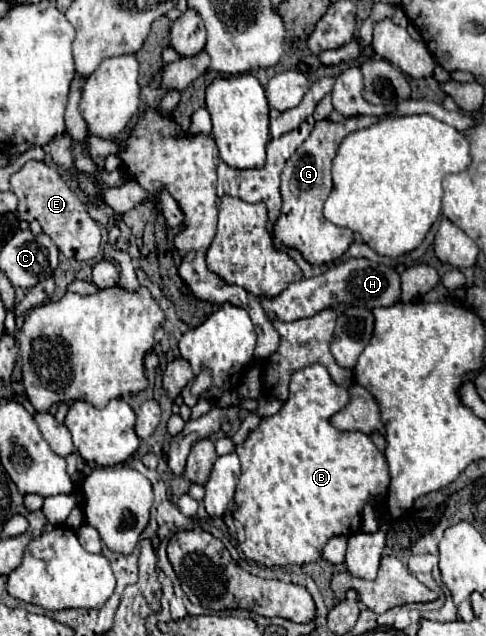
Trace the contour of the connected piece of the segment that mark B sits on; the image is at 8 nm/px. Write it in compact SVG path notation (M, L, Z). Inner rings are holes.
M309 365L291 375L289 399L283 403L281 411L261 419L259 427L253 429L241 445L234 444L229 437L217 440L218 456L237 451L241 459L241 479L223 521L247 559L267 567L313 563L321 557L321 551L331 537L349 537L361 531L367 503L373 503L379 513L385 509L389 491L389 465L385 455L371 443L369 435L339 431L331 425L331 417L347 403L347 389L333 383L323 365Z

